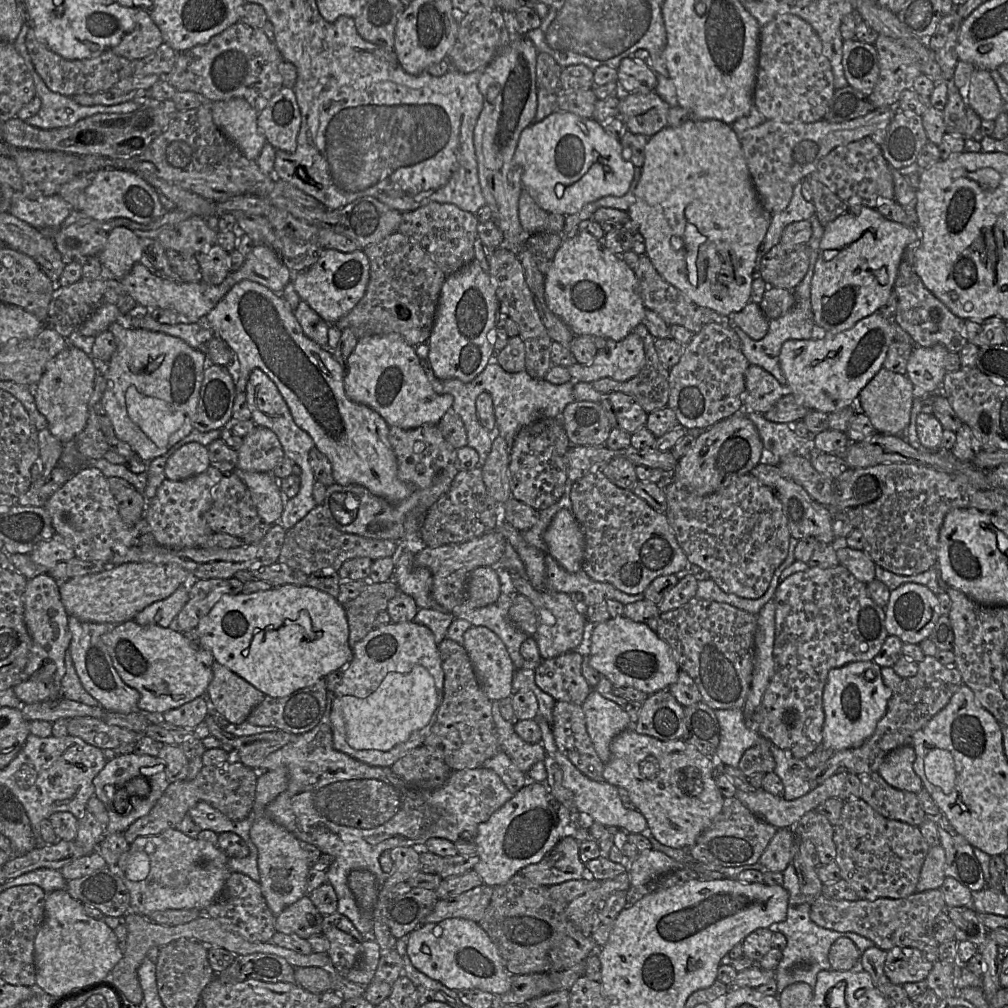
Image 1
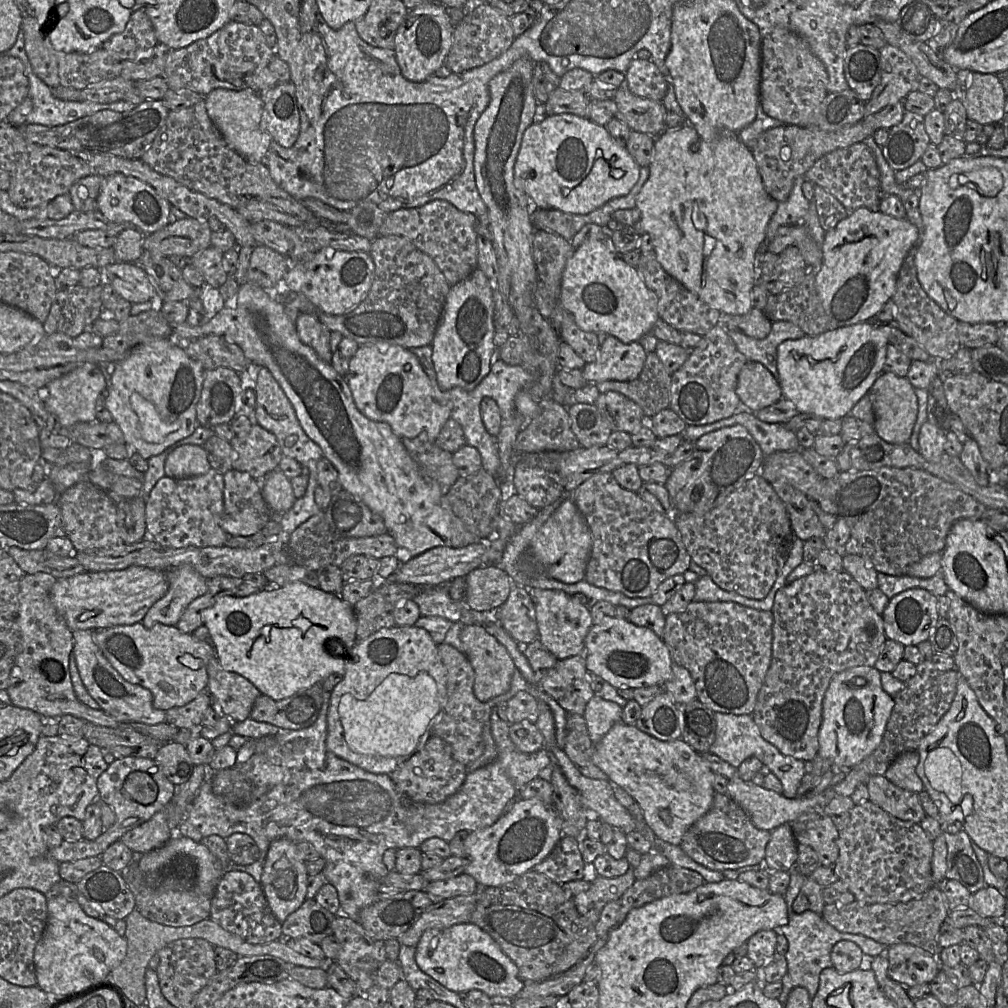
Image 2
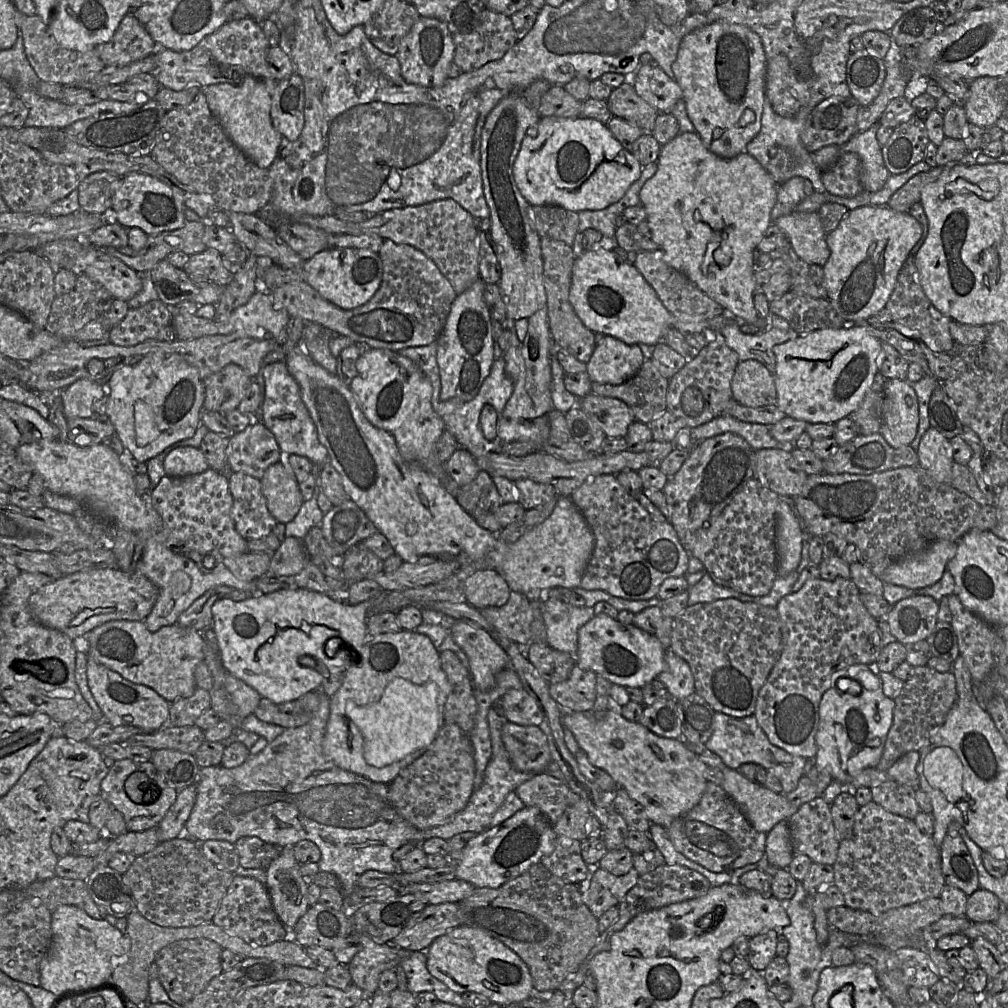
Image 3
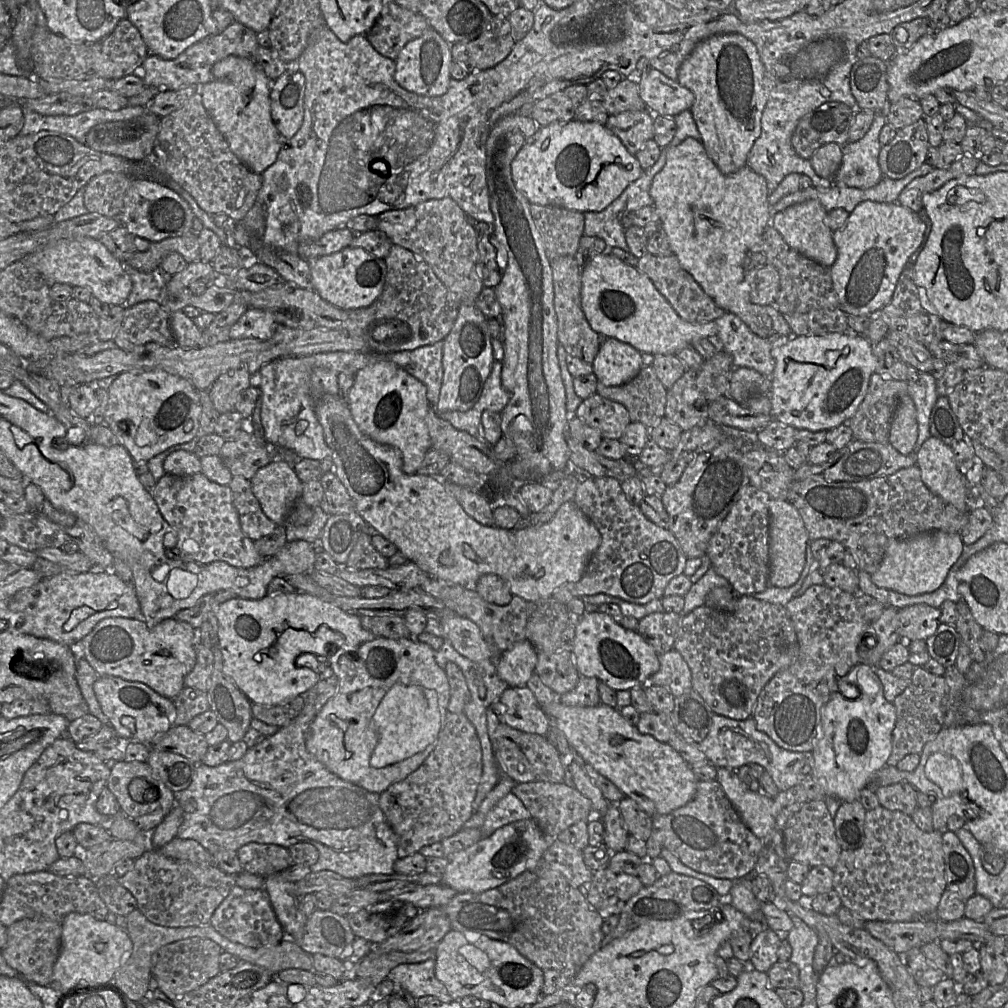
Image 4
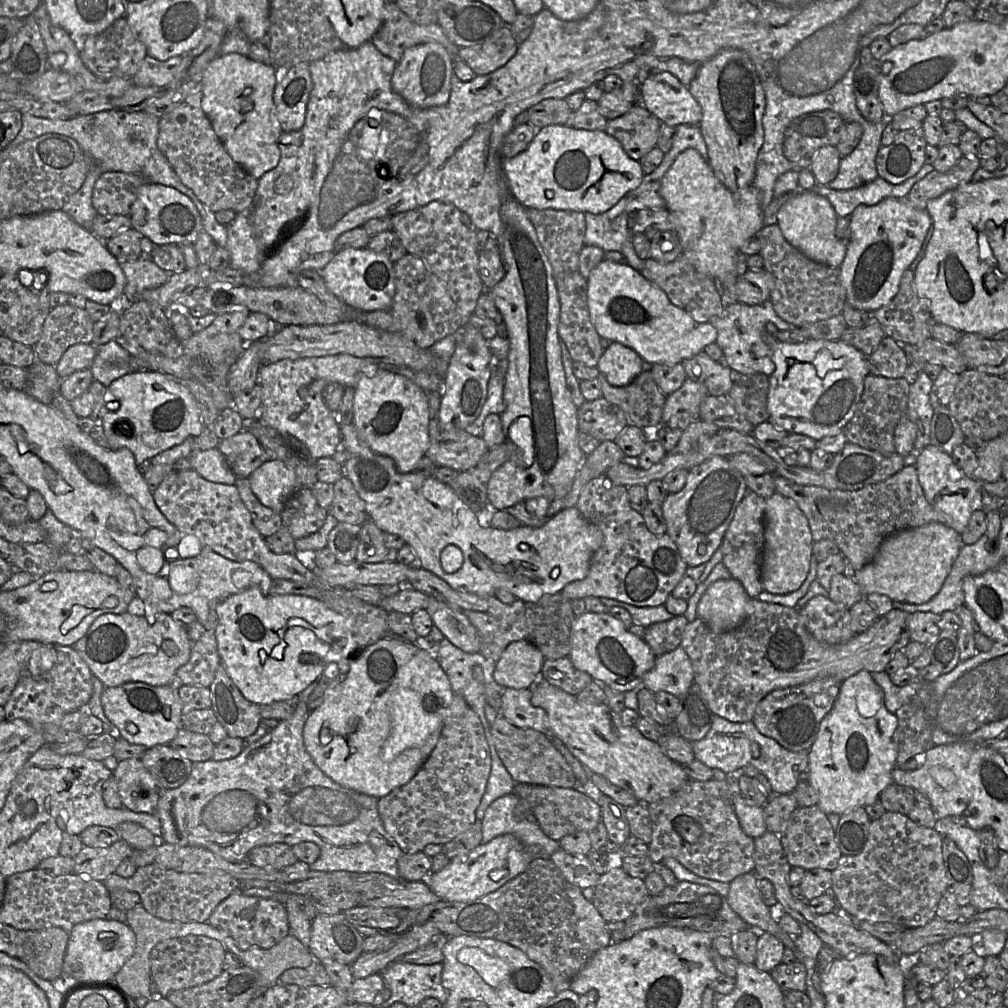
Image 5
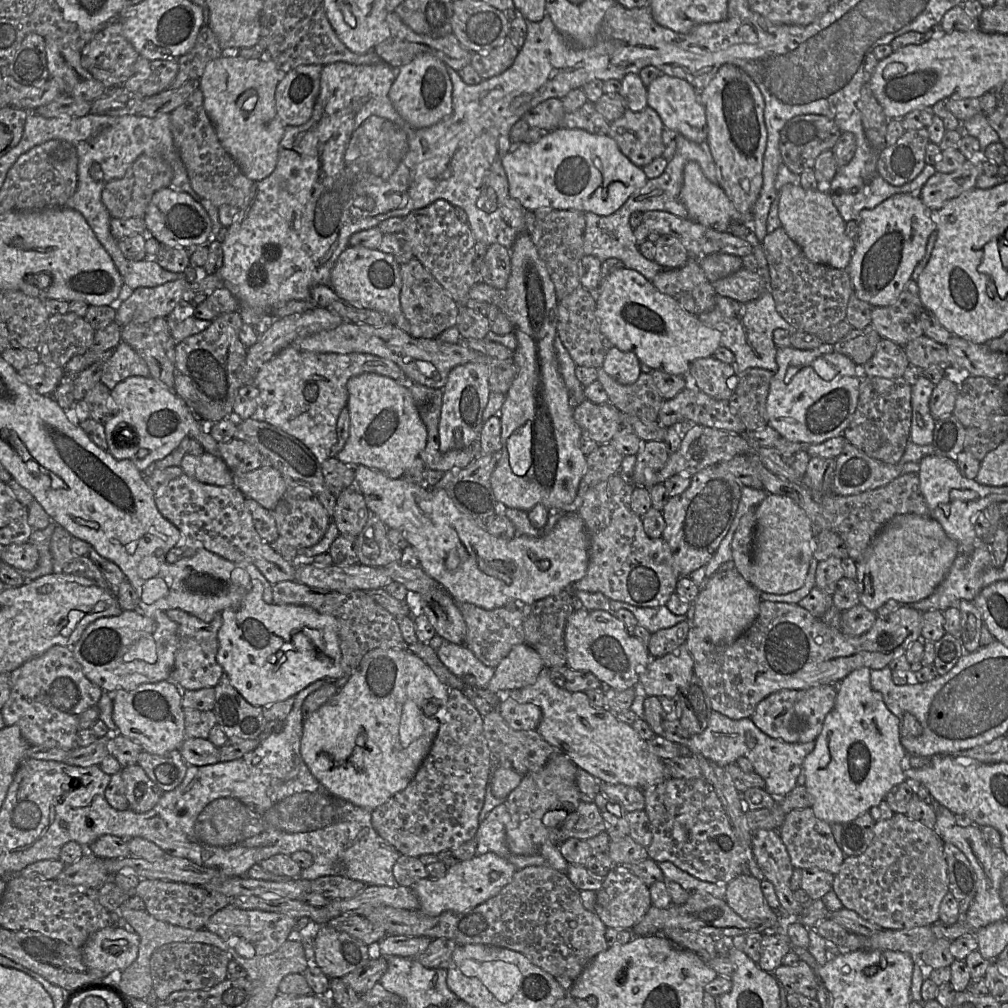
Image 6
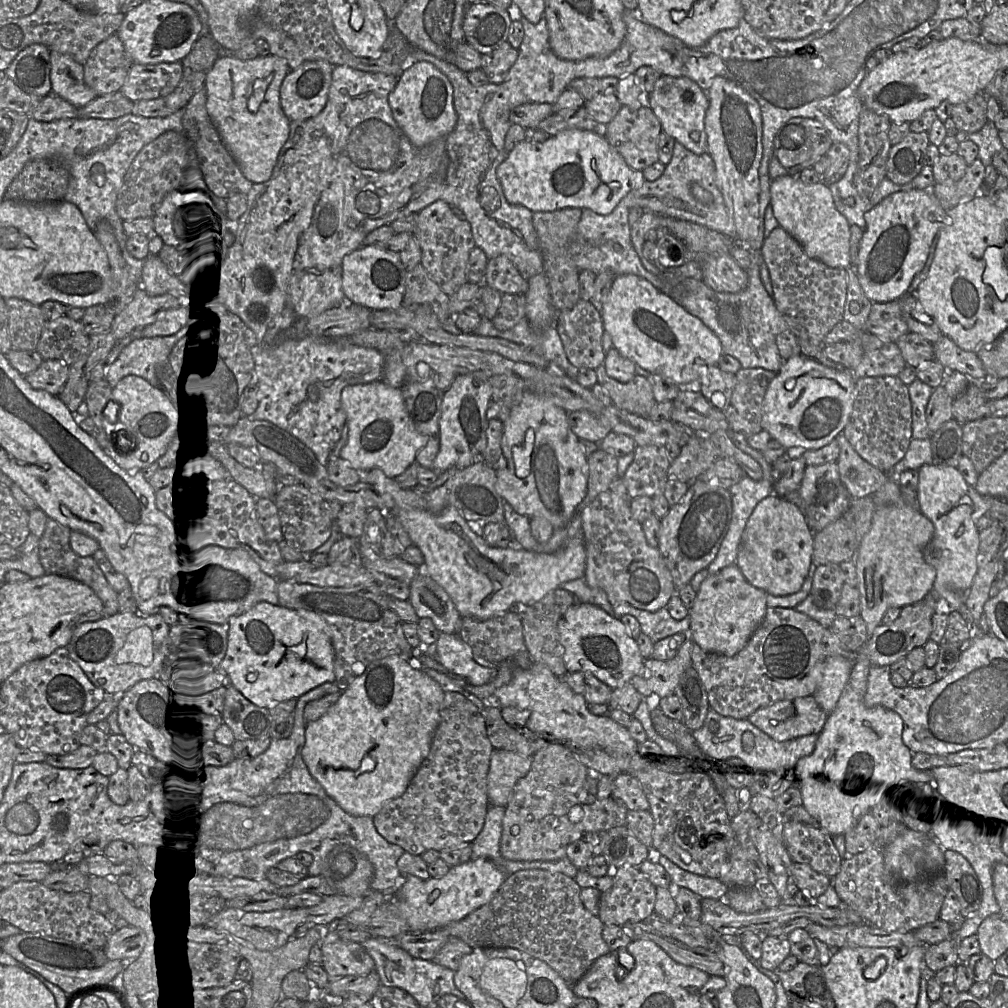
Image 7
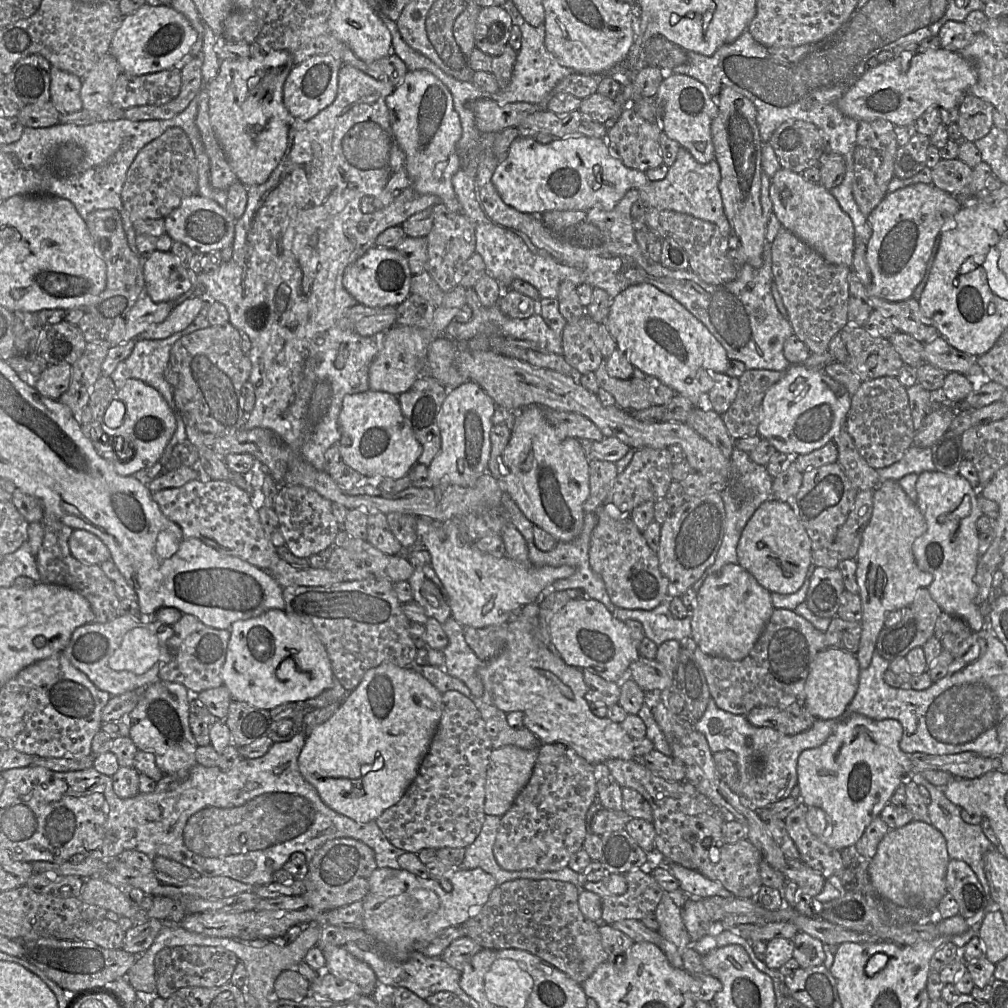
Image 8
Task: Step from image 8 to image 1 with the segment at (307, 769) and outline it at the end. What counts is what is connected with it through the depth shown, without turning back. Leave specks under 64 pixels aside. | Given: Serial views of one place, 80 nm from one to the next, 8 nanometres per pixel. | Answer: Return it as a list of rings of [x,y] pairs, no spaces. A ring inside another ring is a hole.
[[[414,621],[389,623],[371,630],[352,650],[353,658],[334,691],[330,713],[336,750],[375,767],[391,767],[411,750],[422,746],[437,718],[443,698],[444,671],[434,635]]]

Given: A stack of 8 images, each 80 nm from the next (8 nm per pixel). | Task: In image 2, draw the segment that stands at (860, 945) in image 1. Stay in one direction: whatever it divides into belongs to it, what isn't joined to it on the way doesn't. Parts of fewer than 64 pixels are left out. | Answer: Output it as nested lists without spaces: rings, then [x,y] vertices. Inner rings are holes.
[[[791,870],[790,881],[784,899],[787,905],[788,923],[784,926],[773,928],[777,935],[784,935],[788,941],[788,949],[785,953],[787,972],[781,979],[782,992],[777,998],[785,1006],[790,991],[797,986],[804,987],[809,993],[810,1000],[815,996],[819,987],[819,976],[824,968],[832,967],[830,953],[835,943],[840,940],[854,942],[863,952],[865,958],[872,958],[884,955],[887,947],[875,940],[861,934],[843,933],[827,923],[821,915],[806,910],[802,913],[795,913],[792,905],[798,896],[805,881],[805,876],[796,870]]]

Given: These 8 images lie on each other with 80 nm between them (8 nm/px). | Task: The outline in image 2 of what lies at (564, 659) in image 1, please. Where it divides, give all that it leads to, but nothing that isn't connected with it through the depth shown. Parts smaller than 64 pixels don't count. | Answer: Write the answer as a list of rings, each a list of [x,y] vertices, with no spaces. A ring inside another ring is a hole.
[[[584,654],[558,660],[552,668],[539,675],[539,687],[568,713],[583,715],[588,701],[595,695],[587,672]]]

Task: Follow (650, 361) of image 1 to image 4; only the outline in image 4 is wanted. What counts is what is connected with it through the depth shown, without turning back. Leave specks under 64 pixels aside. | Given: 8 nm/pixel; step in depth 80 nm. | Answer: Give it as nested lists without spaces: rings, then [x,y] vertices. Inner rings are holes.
[[[643,366],[635,378],[621,386],[606,386],[597,382],[597,394],[622,404],[629,412],[630,422],[640,422],[647,428],[654,427],[665,416],[667,392],[652,366]]]

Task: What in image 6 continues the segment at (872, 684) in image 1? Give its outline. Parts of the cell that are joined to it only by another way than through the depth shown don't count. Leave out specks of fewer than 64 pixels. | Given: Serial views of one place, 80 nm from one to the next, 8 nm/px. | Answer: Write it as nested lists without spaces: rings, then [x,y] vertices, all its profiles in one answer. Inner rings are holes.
[[[862,667],[838,683],[834,707],[825,717],[814,749],[803,762],[805,787],[811,796],[811,808],[817,818],[829,824],[854,820],[884,800],[892,787],[906,781],[903,758],[908,754],[900,741],[900,719],[886,707],[882,694],[872,689],[870,674],[871,669]]]

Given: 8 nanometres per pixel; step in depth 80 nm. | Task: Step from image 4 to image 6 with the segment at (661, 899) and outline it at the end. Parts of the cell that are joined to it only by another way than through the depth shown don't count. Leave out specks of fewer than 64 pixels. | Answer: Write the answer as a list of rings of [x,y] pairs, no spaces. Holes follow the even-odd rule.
[[[690,891],[688,900],[682,905],[672,903],[667,908],[658,908],[652,905],[642,920],[631,930],[635,936],[648,936],[661,933],[666,928],[698,931],[718,938],[734,937],[752,932],[763,934],[766,929],[770,928],[770,923],[762,920],[744,920],[728,906],[725,899],[716,898],[707,893]]]

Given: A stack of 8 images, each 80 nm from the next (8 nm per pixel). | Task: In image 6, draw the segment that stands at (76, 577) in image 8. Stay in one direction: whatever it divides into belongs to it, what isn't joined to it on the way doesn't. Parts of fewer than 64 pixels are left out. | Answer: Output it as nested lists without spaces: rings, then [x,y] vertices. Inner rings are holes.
[[[56,525],[50,540],[53,573],[81,576],[94,581],[99,587],[116,596],[113,588],[100,570],[87,556],[78,556],[71,550],[72,536]]]

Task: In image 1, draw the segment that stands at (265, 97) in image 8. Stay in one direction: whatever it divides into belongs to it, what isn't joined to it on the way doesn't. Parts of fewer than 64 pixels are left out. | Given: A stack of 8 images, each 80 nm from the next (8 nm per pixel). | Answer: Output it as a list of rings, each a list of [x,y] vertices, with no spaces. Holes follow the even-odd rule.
[[[243,98],[211,104],[215,125],[250,161],[256,161],[267,143],[257,126],[259,113]]]

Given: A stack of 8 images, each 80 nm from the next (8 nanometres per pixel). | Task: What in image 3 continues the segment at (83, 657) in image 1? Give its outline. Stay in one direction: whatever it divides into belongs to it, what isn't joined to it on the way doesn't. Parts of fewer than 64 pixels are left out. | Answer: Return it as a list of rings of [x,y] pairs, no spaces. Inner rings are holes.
[[[88,656],[87,660],[87,680],[105,720],[112,726],[125,725],[125,716],[132,717],[132,726],[141,728],[149,733],[158,731],[168,724],[171,705],[168,701],[152,688],[125,679],[119,673],[96,662],[90,656]]]

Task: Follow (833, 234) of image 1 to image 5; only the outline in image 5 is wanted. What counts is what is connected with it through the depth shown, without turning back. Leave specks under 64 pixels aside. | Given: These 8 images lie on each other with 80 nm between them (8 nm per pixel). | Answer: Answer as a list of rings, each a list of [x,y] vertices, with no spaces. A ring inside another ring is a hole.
[[[886,198],[873,206],[857,206],[850,218],[850,238],[839,267],[846,302],[869,313],[888,305],[898,293],[902,275],[919,254],[932,224],[930,214],[913,207],[906,198]]]

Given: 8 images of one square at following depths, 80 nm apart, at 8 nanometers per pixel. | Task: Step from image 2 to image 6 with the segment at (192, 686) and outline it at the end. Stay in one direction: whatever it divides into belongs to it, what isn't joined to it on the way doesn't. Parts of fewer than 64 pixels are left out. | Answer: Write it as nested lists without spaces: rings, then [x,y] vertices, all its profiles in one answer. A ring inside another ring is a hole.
[[[122,611],[118,616],[102,617],[89,624],[71,649],[84,675],[103,691],[113,694],[143,683],[170,680],[178,649],[178,627],[162,611],[156,611],[152,617]]]

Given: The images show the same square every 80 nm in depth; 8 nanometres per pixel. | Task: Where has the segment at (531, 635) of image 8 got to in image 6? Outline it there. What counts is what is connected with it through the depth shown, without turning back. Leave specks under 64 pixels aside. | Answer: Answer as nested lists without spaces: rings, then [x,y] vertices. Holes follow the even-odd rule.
[[[544,667],[541,670],[536,682],[532,685],[497,692],[504,692],[503,696],[510,696],[519,703],[532,703],[540,707],[542,718],[536,729],[539,734],[557,751],[569,756],[579,768],[592,774],[599,782],[623,784],[644,791],[667,778],[663,760],[650,750],[647,741],[639,736],[632,725],[618,720],[608,708],[593,707],[585,692],[570,692],[557,686],[551,680],[548,668]]]

